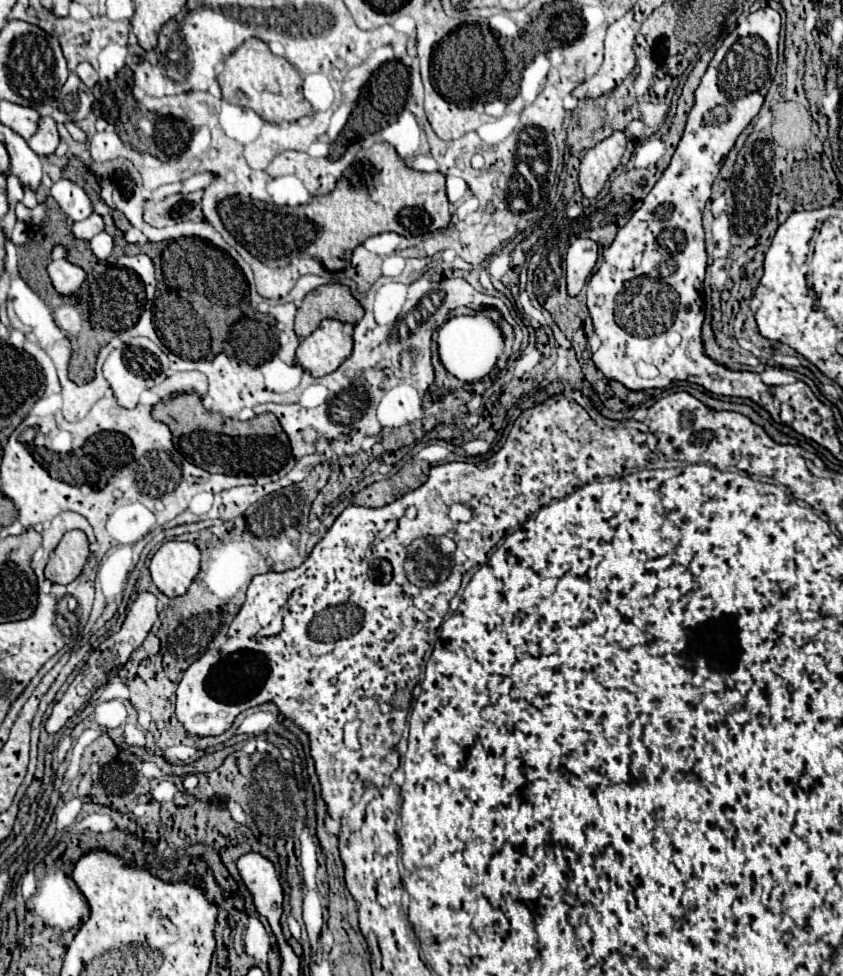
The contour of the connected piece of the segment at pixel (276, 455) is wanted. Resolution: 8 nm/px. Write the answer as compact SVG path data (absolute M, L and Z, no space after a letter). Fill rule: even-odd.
M185 392L173 396L165 402L165 412L175 420L173 428L173 444L175 448L191 460L195 466L217 472L217 474L247 474L247 476L261 476L261 474L275 474L291 456L289 438L279 426L279 420L271 414L259 414L253 420L239 422L231 418L223 418L221 414L209 412L203 408L201 398L195 392Z

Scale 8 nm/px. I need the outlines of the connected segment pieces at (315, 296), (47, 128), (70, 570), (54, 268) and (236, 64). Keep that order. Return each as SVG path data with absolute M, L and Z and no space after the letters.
M327 284L309 292L295 316L295 334L309 336L321 320L333 318L345 324L357 324L363 318L363 308L343 284Z
M41 116L37 122L37 132L29 138L29 148L35 150L39 156L43 152L55 152L59 144L59 134L57 134L57 124L51 116Z
M81 530L67 532L45 566L45 578L55 584L73 582L81 574L87 556L89 556L89 542L85 532Z
M66 258L50 260L47 272L51 276L53 286L61 294L75 294L85 278L85 272L79 266L69 264Z
M249 38L247 42L243 42L223 62L223 70L219 72L217 80L221 84L223 100L227 100L229 104L251 108L267 122L279 124L311 114L311 104L303 98L303 80L299 72L285 58L275 56L259 38Z

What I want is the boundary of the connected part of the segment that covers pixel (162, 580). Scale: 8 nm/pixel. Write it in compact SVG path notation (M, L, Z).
M169 540L155 552L149 570L165 596L181 596L199 572L199 548L193 542Z

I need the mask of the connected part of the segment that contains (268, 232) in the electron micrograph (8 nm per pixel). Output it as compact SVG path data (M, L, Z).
M381 142L381 144L373 144L367 150L363 148L355 156L355 162L343 172L343 176L339 178L333 192L329 192L325 196L315 196L305 206L295 206L295 208L285 206L285 208L267 210L267 208L261 208L257 202L253 202L249 198L229 196L223 202L219 202L217 212L219 212L221 222L229 230L229 234L251 256L261 260L265 266L279 268L281 266L281 250L283 250L283 256L287 256L287 258L307 254L311 258L317 258L327 270L339 272L351 260L351 252L375 234L395 232L395 234L401 234L405 238L411 238L411 236L421 236L421 234L445 228L451 220L451 212L449 212L447 194L443 190L443 182L445 182L445 176L441 172L425 174L425 172L409 170L403 164L403 160L397 156L395 148L387 142Z

